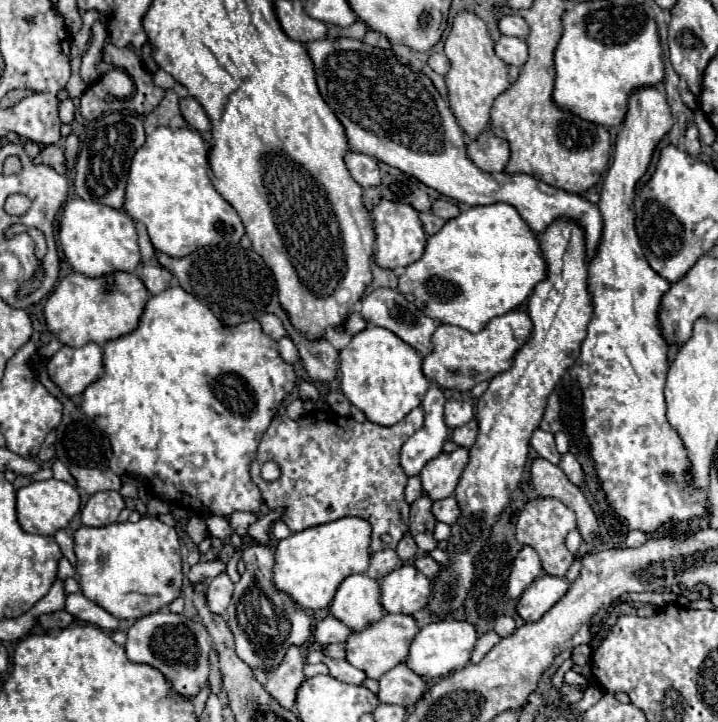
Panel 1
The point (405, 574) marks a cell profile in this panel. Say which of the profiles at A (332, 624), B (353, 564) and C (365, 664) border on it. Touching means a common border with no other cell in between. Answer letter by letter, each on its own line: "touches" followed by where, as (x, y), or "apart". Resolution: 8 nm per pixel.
A: apart
B: apart
C: touches (399, 613)

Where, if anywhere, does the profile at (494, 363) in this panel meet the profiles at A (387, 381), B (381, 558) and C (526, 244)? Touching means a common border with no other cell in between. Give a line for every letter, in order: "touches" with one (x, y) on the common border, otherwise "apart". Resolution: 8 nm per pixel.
A: touches (422, 371)
B: apart
C: touches (484, 325)

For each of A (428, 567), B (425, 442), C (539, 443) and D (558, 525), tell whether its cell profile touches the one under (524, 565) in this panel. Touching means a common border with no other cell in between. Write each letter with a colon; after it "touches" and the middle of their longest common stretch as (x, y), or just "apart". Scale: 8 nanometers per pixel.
A: apart
B: apart
C: apart
D: touches (538, 556)

